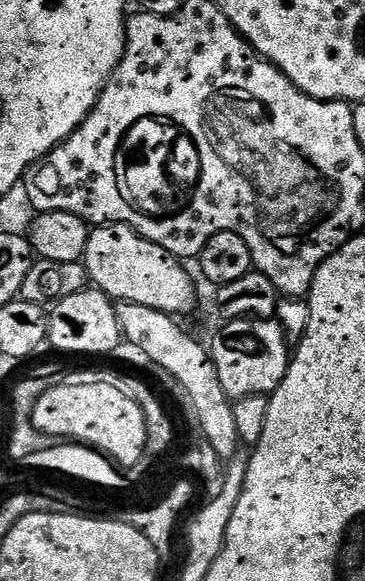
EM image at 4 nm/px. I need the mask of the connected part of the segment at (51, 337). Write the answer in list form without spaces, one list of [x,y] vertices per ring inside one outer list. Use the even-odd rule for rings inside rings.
[[[89,286],[78,294],[70,294],[70,298],[62,298],[57,304],[51,305],[48,312],[47,343],[72,356],[110,355],[122,344],[116,304],[112,297],[95,286]]]

